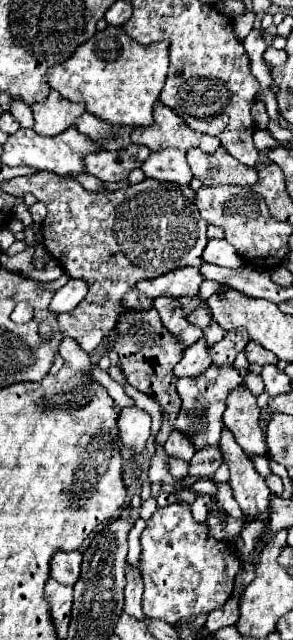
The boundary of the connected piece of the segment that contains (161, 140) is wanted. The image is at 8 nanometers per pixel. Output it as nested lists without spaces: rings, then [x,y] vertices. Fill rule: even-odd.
[[[160,101],[154,105],[154,123],[150,127],[134,127],[130,135],[132,143],[146,145],[150,151],[162,149],[188,151],[192,147],[200,147],[202,151],[212,153],[220,147],[218,137],[192,131],[174,109],[162,105]]]

